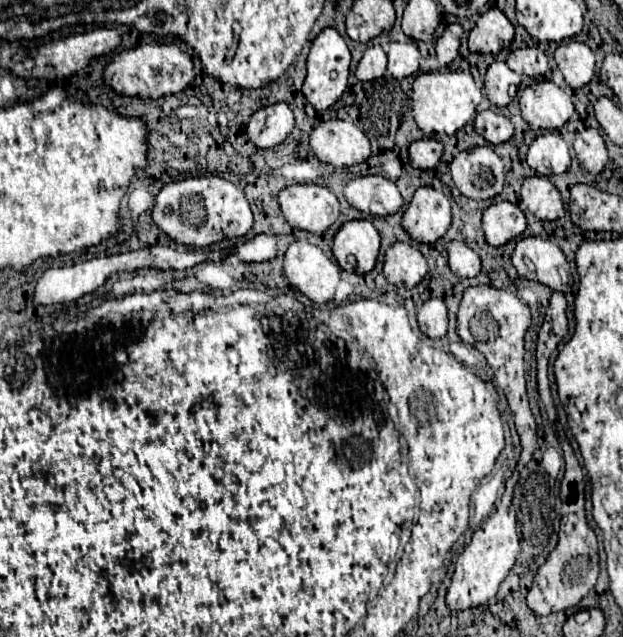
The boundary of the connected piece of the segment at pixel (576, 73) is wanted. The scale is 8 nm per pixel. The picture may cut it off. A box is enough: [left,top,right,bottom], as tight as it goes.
[554,41,596,89]

